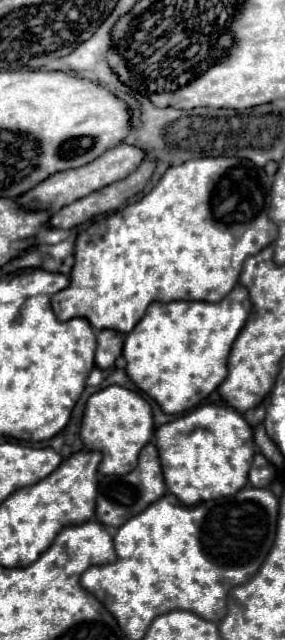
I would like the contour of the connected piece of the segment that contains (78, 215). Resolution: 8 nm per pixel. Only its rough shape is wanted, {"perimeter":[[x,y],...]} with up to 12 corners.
{"perimeter":[[155,164],[55,212],[47,226],[69,230],[117,210],[143,190]]}

